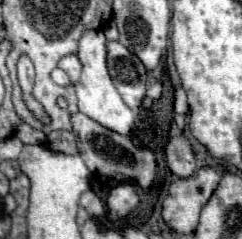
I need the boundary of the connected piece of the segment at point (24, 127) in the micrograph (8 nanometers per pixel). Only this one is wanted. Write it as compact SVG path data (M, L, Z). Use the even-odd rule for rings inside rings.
M22 123L22 125L16 129L16 137L18 137L22 143L44 143L44 141L46 141L46 133L40 131L40 129L30 127L28 123Z

